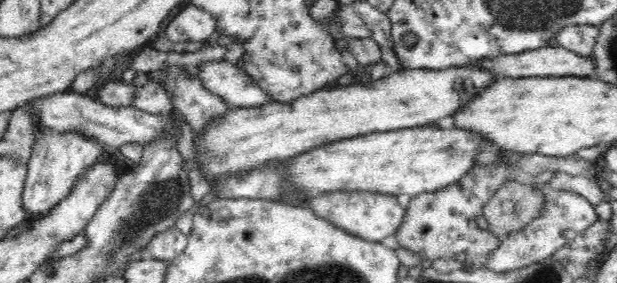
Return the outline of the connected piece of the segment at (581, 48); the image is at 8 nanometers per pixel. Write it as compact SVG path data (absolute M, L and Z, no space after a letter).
M567 25L556 33L555 38L558 46L588 57L592 55L598 34L599 26L596 25Z

